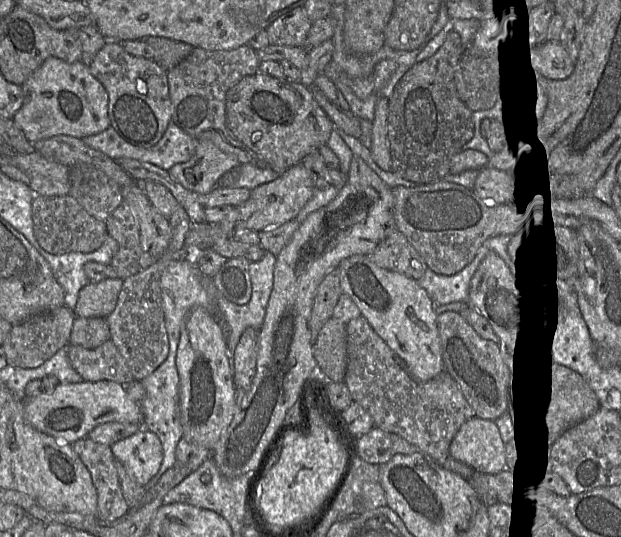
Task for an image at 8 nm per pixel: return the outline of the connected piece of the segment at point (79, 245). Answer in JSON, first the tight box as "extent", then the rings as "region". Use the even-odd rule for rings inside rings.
{"extent":[32,195,109,255],"region":[[[70,195],[34,197],[32,220],[34,235],[40,247],[52,255],[92,253],[99,249],[109,236],[106,221],[89,215]]]}

